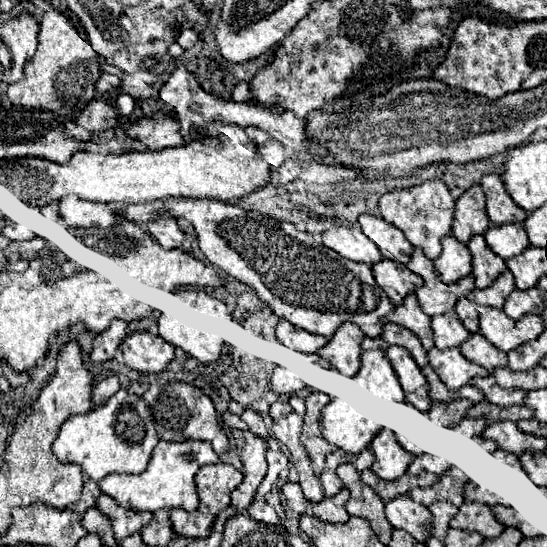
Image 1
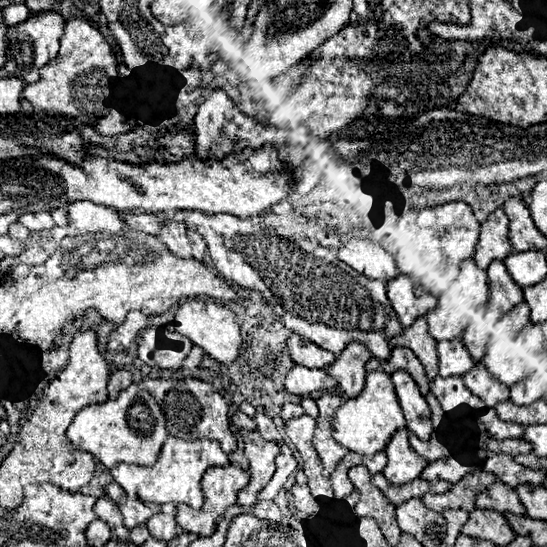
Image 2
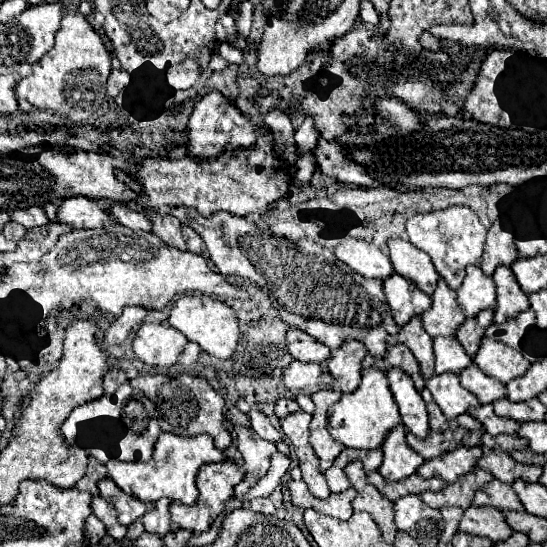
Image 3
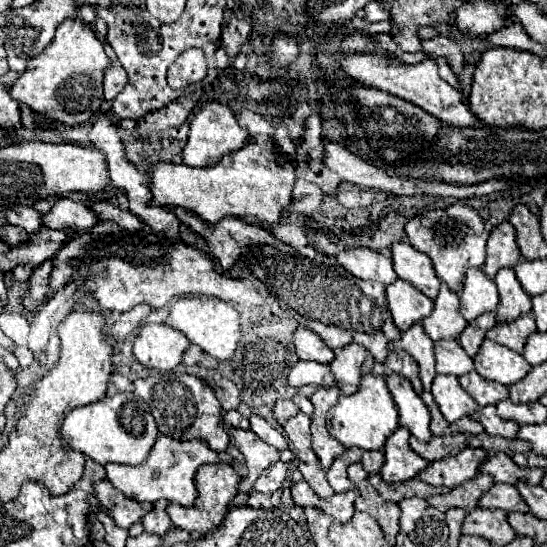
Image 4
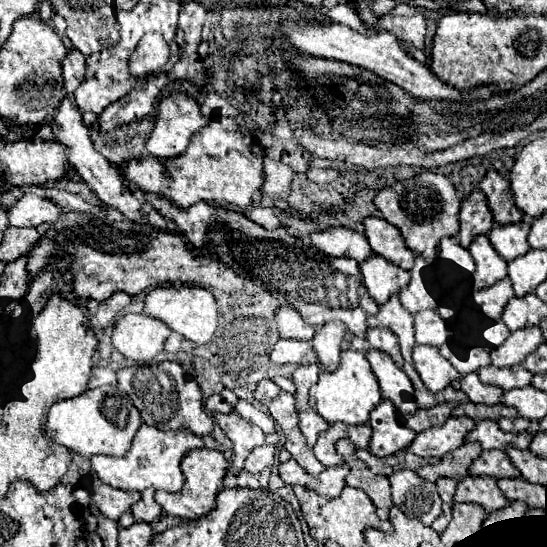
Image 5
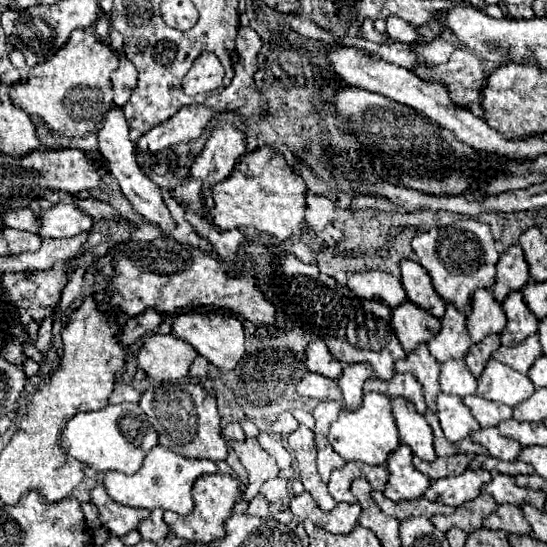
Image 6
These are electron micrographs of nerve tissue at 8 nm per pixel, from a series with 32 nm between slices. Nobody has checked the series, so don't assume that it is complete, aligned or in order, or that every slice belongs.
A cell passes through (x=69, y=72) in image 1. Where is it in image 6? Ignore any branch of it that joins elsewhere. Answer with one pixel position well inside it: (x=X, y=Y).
(x=69, y=93)

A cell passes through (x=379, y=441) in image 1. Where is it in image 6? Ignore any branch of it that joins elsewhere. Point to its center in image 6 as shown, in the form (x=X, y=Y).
(x=406, y=483)

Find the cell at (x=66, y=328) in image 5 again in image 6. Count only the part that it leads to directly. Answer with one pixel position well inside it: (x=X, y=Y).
(x=91, y=355)

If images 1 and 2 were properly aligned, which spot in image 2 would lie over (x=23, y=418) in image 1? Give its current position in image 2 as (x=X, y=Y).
(x=37, y=403)

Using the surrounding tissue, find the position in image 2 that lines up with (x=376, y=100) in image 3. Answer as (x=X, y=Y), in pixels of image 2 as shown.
(x=371, y=95)

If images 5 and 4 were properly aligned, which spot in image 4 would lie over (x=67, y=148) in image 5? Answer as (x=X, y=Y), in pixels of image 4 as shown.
(x=101, y=155)

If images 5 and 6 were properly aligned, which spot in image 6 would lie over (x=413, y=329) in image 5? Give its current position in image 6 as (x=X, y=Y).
(x=438, y=375)

